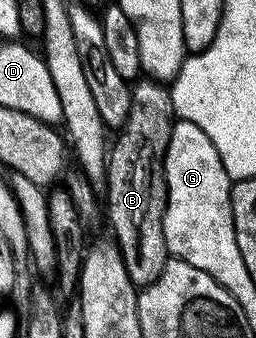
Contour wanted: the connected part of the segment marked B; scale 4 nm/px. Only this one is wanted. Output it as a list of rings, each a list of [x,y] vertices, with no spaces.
[[[140,79],[131,86],[129,115],[123,128],[119,130],[120,138],[111,142],[107,150],[108,175],[108,221],[112,224],[111,236],[114,244],[120,249],[126,271],[132,284],[143,287],[154,283],[158,275],[162,275],[162,267],[170,260],[170,254],[164,238],[164,208],[168,202],[168,184],[164,181],[164,156],[170,143],[174,113],[172,94],[163,84],[154,79]]]

